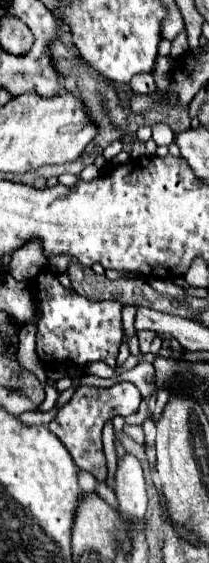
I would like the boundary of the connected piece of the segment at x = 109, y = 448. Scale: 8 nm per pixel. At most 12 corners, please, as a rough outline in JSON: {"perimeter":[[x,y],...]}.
{"perimeter":[[111,421],[102,431],[102,442],[107,460],[105,482],[114,490],[117,456],[115,434]]}

